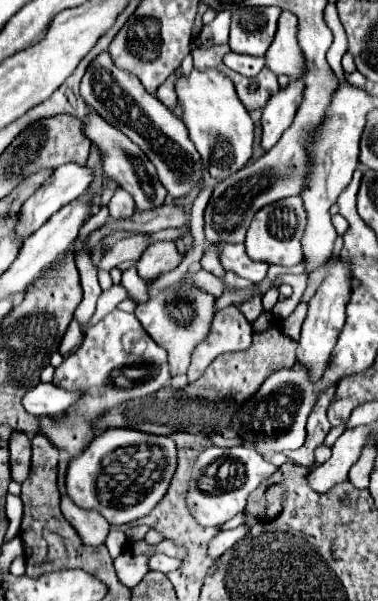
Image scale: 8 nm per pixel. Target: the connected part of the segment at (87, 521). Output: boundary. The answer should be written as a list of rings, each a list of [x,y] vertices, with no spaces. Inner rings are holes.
[[[67,495],[61,497],[61,513],[63,517],[77,529],[85,545],[101,545],[107,539],[111,525],[105,517],[101,517],[95,509],[81,509],[77,507]]]

